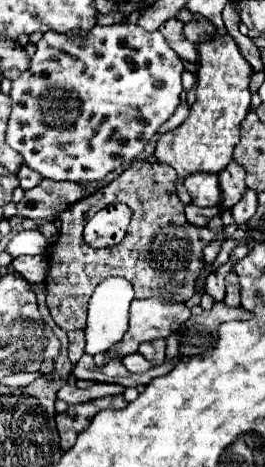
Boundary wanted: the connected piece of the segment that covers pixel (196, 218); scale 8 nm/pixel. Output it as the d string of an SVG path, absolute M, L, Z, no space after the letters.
M188 204L184 212L186 212L186 220L190 224L194 224L194 226L206 226L212 216L220 214L220 208L218 206L214 206L214 208L198 208L194 204Z

